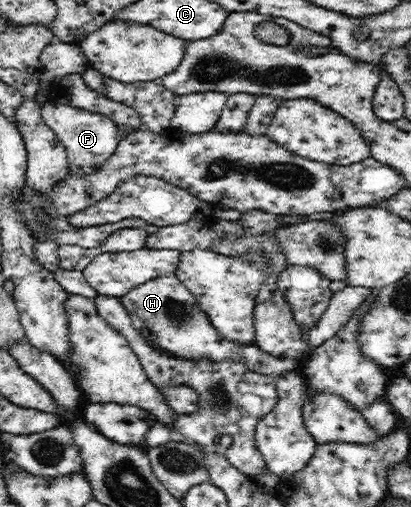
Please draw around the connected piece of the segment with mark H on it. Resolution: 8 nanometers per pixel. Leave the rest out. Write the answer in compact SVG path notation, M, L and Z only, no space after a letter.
M175 272L158 275L139 283L121 297L124 307L132 318L134 327L150 343L161 345L176 355L188 359L200 359L209 356L210 359L239 359L236 347L238 343L223 339L210 325L210 320L204 316L194 296L182 283Z

